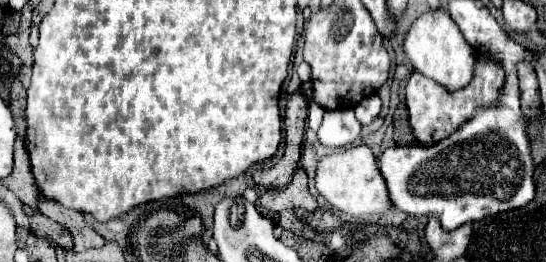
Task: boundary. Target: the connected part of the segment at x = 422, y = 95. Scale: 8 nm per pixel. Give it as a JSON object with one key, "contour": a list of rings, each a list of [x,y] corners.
{"contour":[[[477,56],[477,72],[473,76],[473,82],[465,90],[457,90],[457,92],[441,90],[437,82],[429,82],[429,78],[425,78],[423,74],[413,72],[407,84],[407,108],[409,108],[409,122],[415,138],[427,146],[447,138],[467,118],[471,118],[475,110],[495,104],[499,98],[501,86],[503,86],[503,70],[495,62],[487,60],[485,56]]]}

